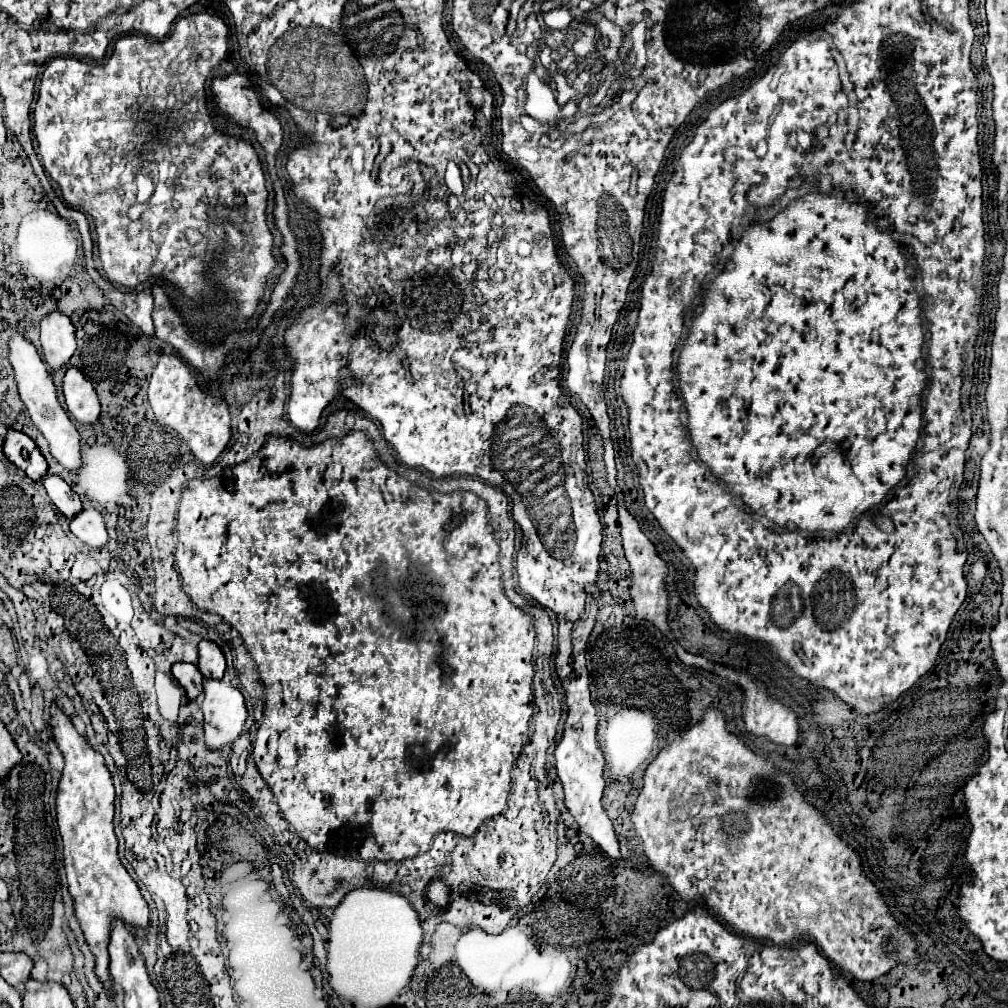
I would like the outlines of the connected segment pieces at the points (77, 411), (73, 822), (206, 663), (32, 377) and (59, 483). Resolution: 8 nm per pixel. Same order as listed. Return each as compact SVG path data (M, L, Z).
M68 365L64 375L64 397L68 413L80 423L96 423L100 417L100 403L92 383L74 365Z
M52 703L50 707L52 739L64 755L64 769L58 781L56 817L64 843L64 867L68 875L68 889L74 897L76 917L96 957L96 973L110 987L108 975L108 937L114 917L128 923L132 929L148 927L148 903L140 895L138 885L118 859L118 841L114 835L114 785L104 757L94 751L84 735L80 735L70 717Z
M202 639L200 645L200 659L198 659L198 669L206 679L222 679L224 669L226 669L226 659L220 651L220 647L214 641Z
M14 333L8 339L8 349L10 349L8 359L10 359L10 365L14 369L14 379L18 385L20 399L26 403L26 409L28 409L34 425L40 429L40 433L50 443L50 451L52 451L54 459L58 463L62 463L68 471L76 471L82 463L80 461L80 435L56 399L56 387L52 381L50 367L44 363L44 359L38 355L36 347L32 345L32 341L26 339L24 333Z
M46 475L42 477L42 485L46 487L48 497L52 499L52 503L60 509L60 513L64 513L68 519L72 515L76 515L76 511L82 511L82 503L80 497L72 491L72 487L60 477L60 475Z

